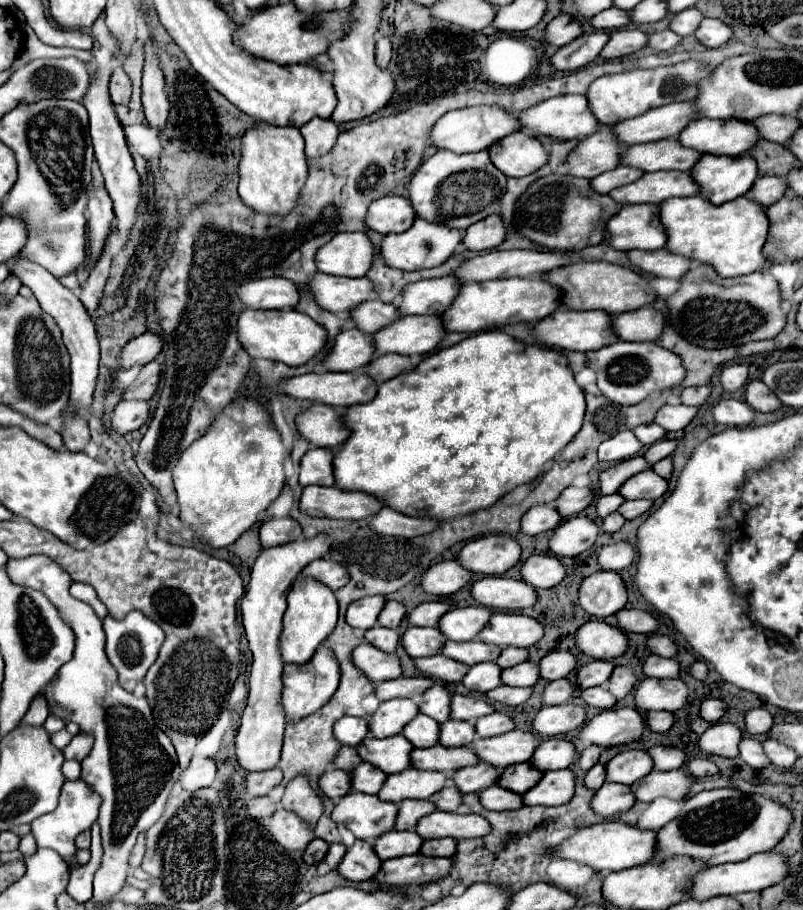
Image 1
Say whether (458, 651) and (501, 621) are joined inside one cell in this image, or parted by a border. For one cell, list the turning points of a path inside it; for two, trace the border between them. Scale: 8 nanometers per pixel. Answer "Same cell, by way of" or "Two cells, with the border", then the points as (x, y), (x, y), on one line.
Two cells, with the border (477, 639), (482, 640), (483, 642), (487, 642), (487, 644), (496, 644), (497, 646), (500, 646), (502, 648)

